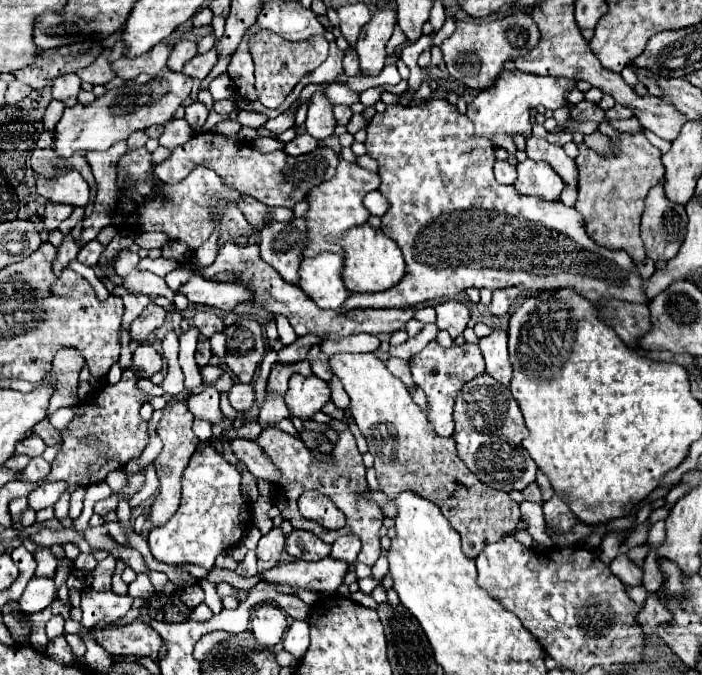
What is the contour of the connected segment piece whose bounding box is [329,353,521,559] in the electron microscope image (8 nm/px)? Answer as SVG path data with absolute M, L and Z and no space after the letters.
M333 353L329 355L329 369L341 379L351 399L349 411L369 443L379 487L387 495L393 497L399 493L399 487L405 487L433 501L461 535L465 557L471 559L475 559L485 545L515 531L521 519L519 503L509 499L505 491L487 487L465 467L457 457L455 441L439 437L433 431L429 419L413 403L407 387L389 373L375 353Z

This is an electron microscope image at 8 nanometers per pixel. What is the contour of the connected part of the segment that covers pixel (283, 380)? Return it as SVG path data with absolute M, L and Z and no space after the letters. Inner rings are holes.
M301 361L301 363L295 363L295 365L273 365L271 369L271 375L269 375L269 381L267 381L267 389L271 393L279 393L279 395L285 395L287 393L287 381L293 373L299 373L299 371L307 371L307 361Z

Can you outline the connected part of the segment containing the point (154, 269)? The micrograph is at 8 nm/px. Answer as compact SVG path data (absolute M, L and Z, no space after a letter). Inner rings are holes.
M145 257L145 259L141 259L139 269L147 269L147 271L159 275L159 277L165 277L165 275L167 275L169 271L173 271L177 265L179 265L179 263L177 263L175 259L163 259L163 257L159 257L159 259L149 259L149 257Z

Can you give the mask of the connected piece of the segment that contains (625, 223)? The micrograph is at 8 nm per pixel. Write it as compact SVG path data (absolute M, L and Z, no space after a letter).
M621 133L613 155L587 153L587 147L579 145L575 163L579 169L579 197L575 209L581 213L589 237L609 251L625 251L637 265L645 263L647 253L639 237L639 223L649 189L665 175L661 151L653 147L643 133Z

